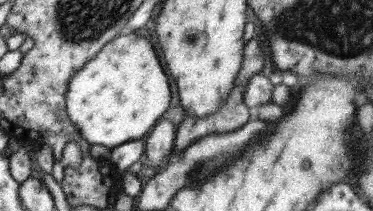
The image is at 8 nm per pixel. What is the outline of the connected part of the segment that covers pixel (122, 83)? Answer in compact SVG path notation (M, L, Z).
M125 34L107 42L93 58L89 58L70 77L65 91L65 110L69 122L89 144L115 148L129 140L141 139L161 118L169 104L169 86L153 46L148 38L137 34Z

